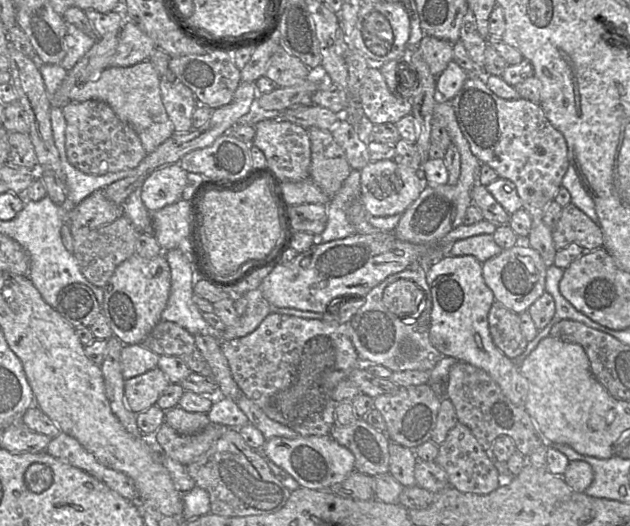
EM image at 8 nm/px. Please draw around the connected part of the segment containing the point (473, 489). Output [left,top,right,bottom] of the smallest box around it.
[435,422,500,495]

